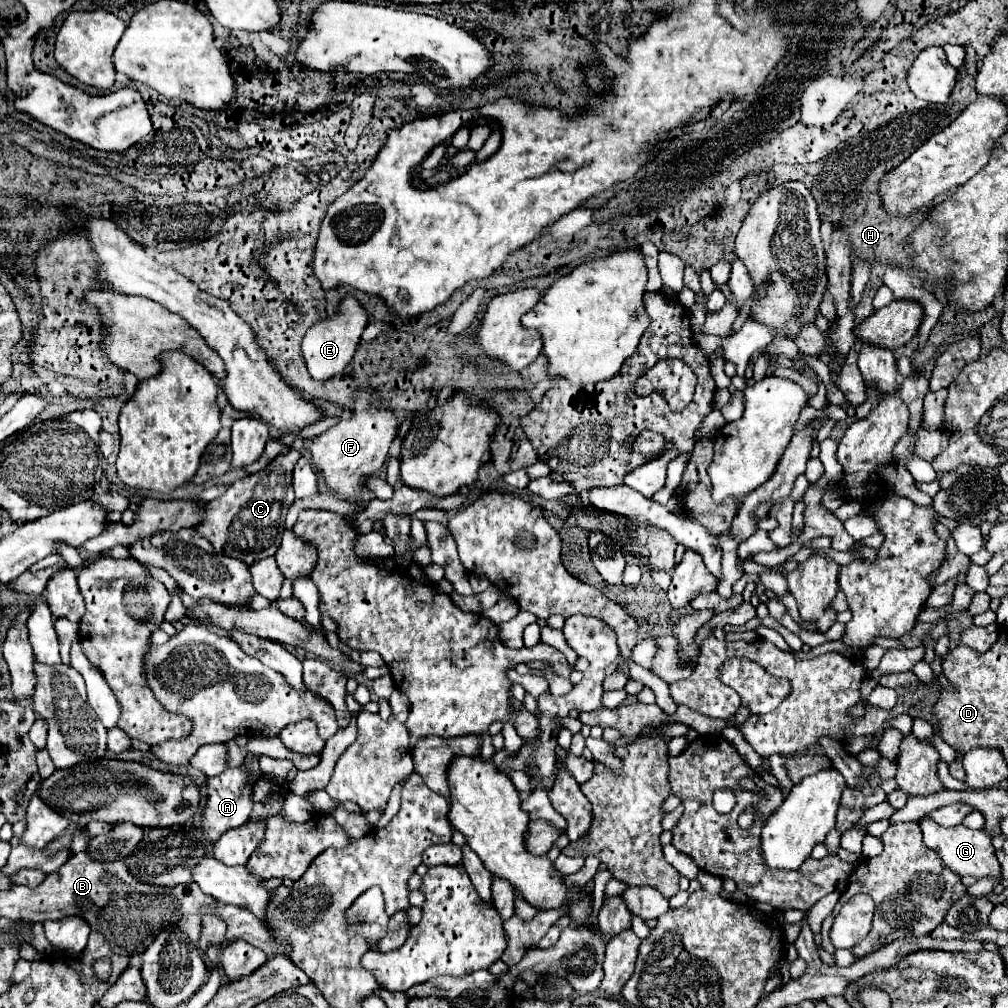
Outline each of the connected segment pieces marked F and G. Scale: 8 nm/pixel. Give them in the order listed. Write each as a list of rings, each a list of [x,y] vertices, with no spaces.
[[[356,391],[356,409],[350,419],[342,419],[338,425],[328,429],[326,433],[314,437],[310,445],[312,465],[324,477],[324,483],[344,501],[362,503],[362,489],[366,487],[366,479],[380,471],[386,461],[388,449],[398,433],[398,421],[388,409],[372,409],[372,401],[376,393],[372,391]]]
[[[922,817],[920,819],[920,827],[924,833],[924,845],[928,849],[934,849],[942,863],[954,871],[956,875],[964,877],[964,875],[972,875],[974,879],[984,879],[984,877],[994,877],[994,879],[1002,879],[1002,867],[994,855],[994,847],[992,847],[992,839],[988,837],[988,833],[984,829],[968,829],[964,825],[958,827],[938,827],[938,823],[930,823],[930,819]]]

